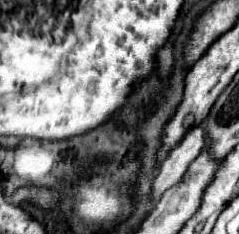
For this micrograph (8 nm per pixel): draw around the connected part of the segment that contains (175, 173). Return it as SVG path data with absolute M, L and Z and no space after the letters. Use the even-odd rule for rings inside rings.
M195 126L195 130L189 130L183 142L179 142L179 146L161 164L159 174L153 180L151 202L157 202L167 188L175 186L183 178L189 164L201 154L201 150L203 150L203 126Z

